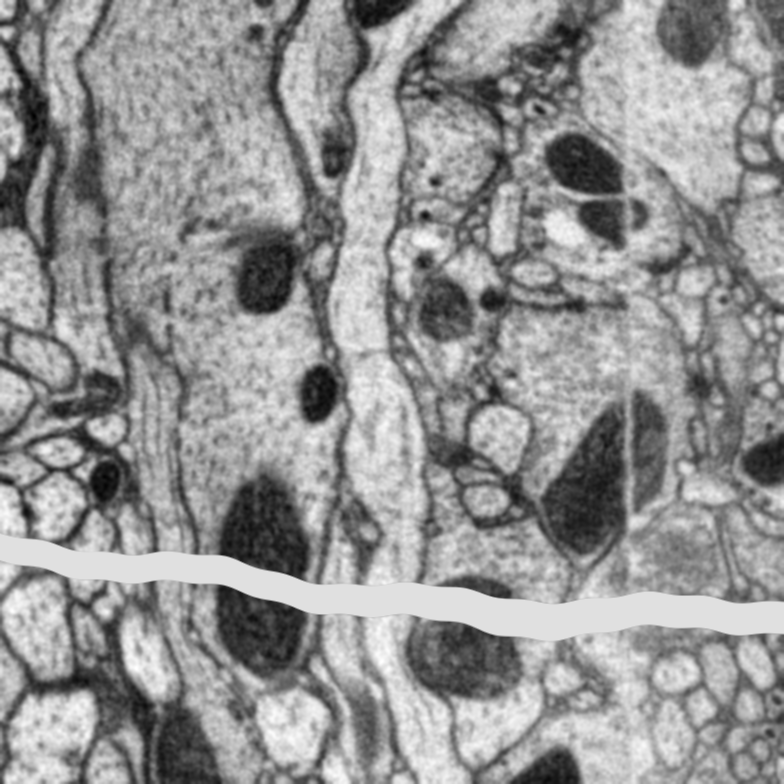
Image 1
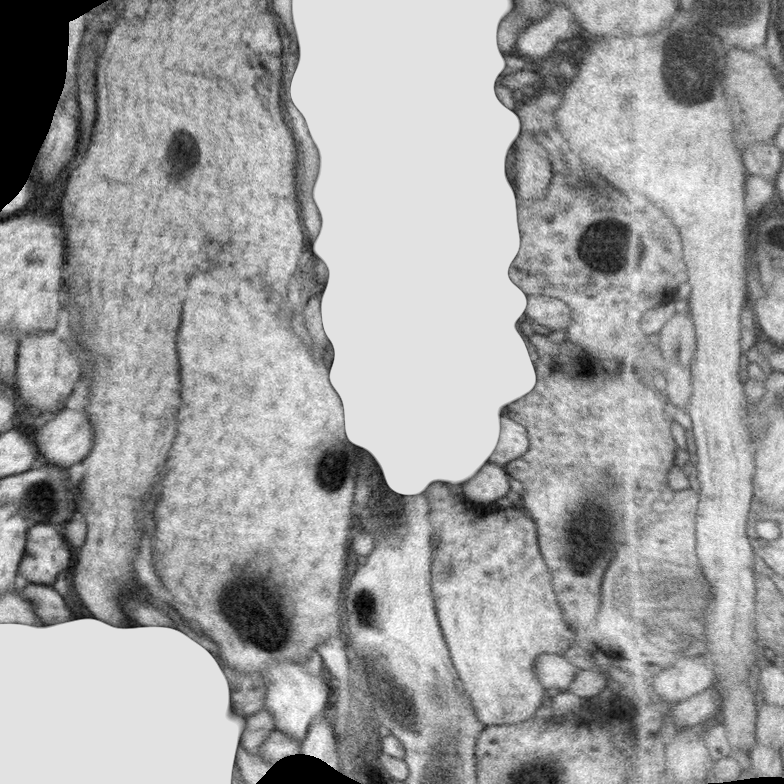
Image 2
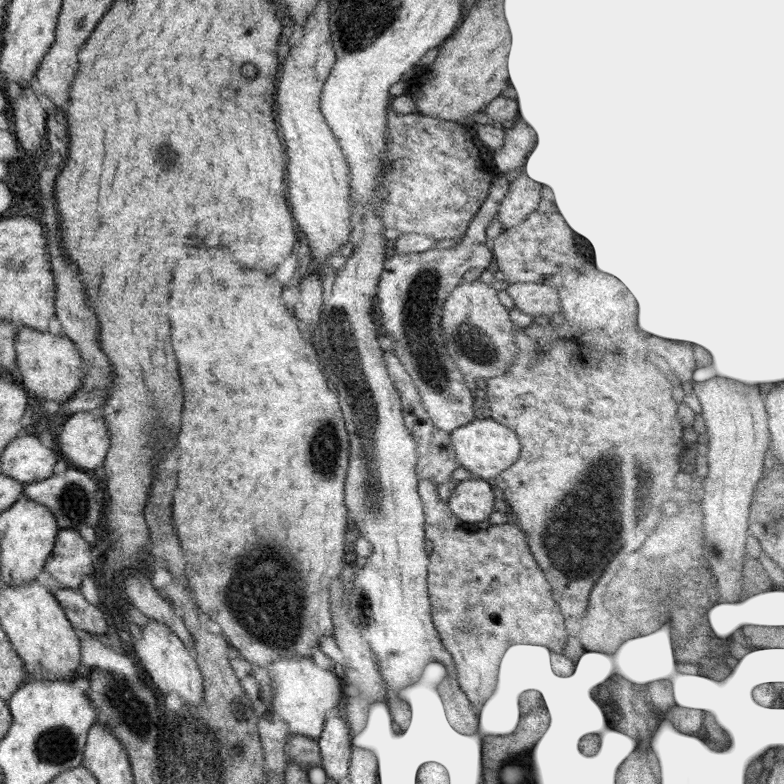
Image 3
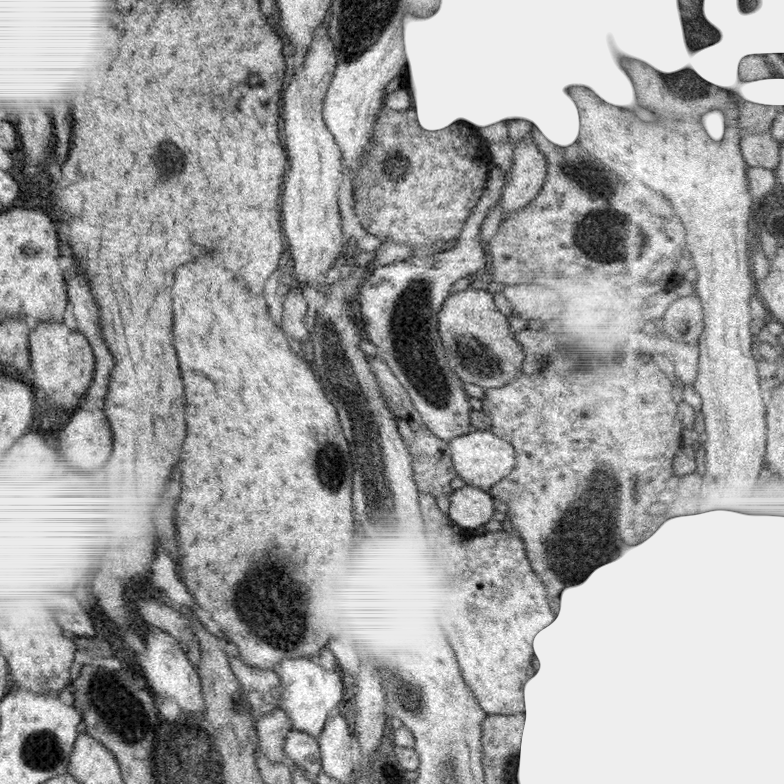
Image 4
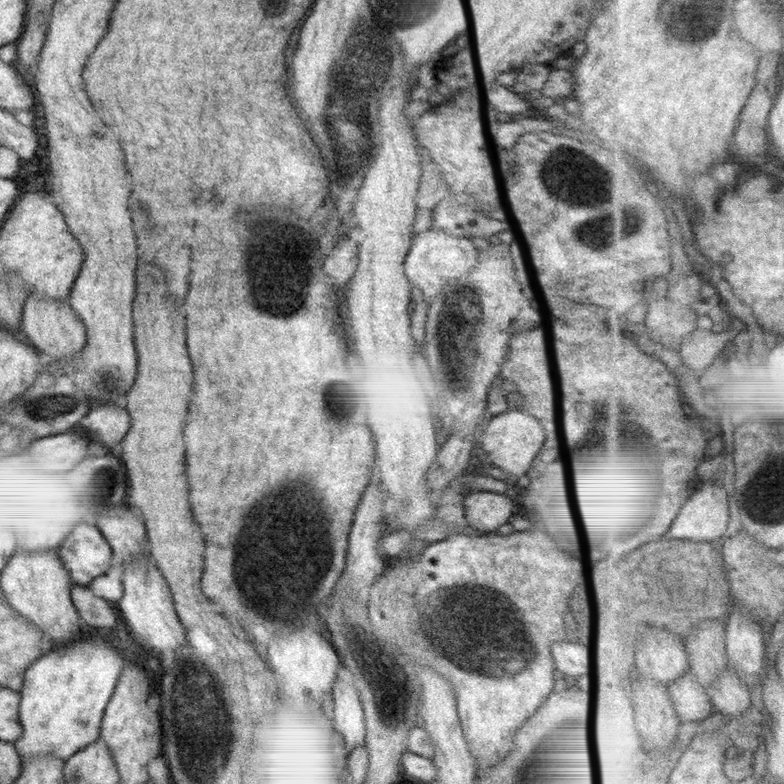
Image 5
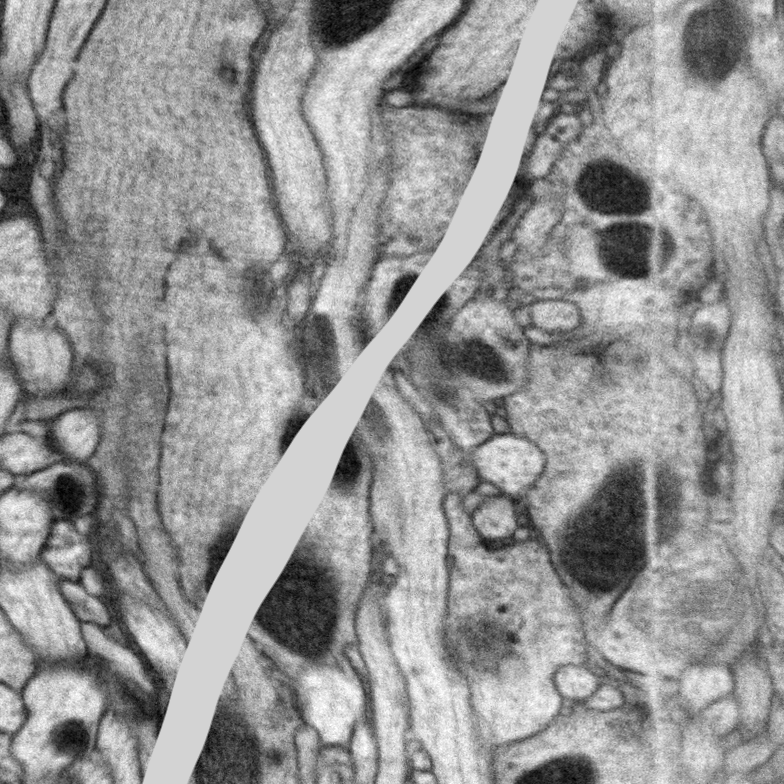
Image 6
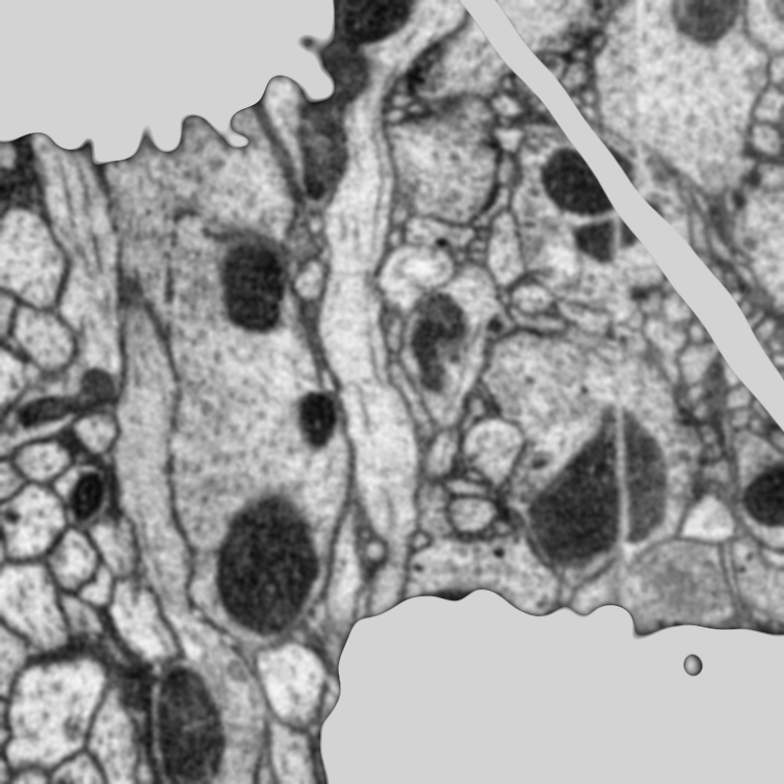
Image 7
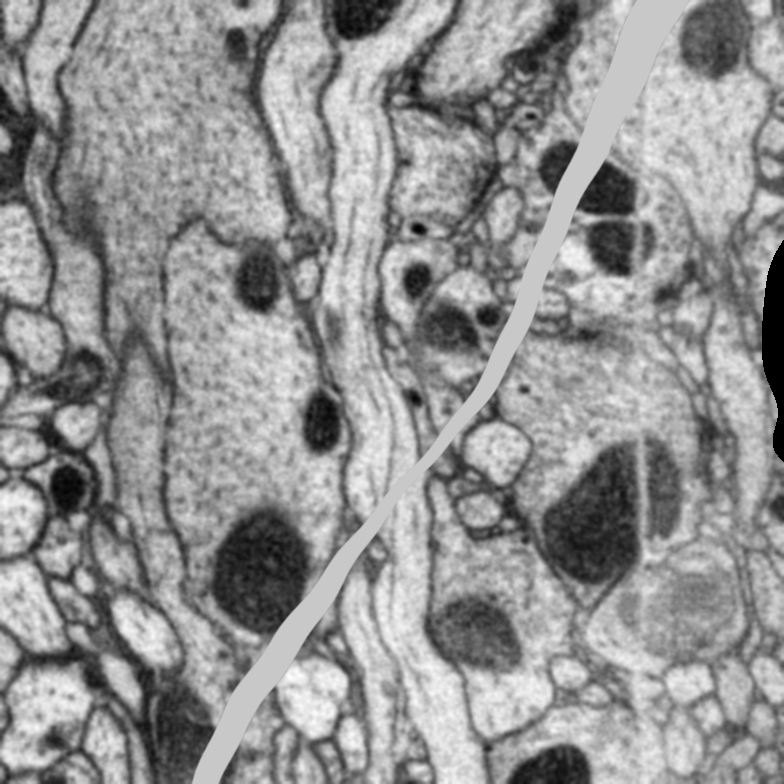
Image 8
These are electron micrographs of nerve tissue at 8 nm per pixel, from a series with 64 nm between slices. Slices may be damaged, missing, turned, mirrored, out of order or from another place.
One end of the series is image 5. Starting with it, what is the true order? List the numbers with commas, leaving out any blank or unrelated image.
5, 7, 1, 8, 6, 3, 4, 2

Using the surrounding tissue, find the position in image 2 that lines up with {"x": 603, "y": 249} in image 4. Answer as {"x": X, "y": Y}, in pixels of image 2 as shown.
{"x": 605, "y": 262}

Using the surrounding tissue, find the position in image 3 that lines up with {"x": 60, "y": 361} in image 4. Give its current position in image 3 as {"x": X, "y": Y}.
{"x": 47, "y": 370}

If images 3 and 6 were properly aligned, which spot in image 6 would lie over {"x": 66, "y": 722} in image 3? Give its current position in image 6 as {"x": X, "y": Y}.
{"x": 78, "y": 714}

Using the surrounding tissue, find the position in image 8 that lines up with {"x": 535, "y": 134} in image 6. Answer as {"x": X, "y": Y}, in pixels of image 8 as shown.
{"x": 496, "y": 123}

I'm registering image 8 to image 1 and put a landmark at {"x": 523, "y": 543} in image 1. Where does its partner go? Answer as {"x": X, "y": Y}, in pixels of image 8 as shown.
{"x": 519, "y": 560}

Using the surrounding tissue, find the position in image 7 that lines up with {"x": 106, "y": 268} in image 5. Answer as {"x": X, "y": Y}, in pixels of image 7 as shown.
{"x": 93, "y": 275}

